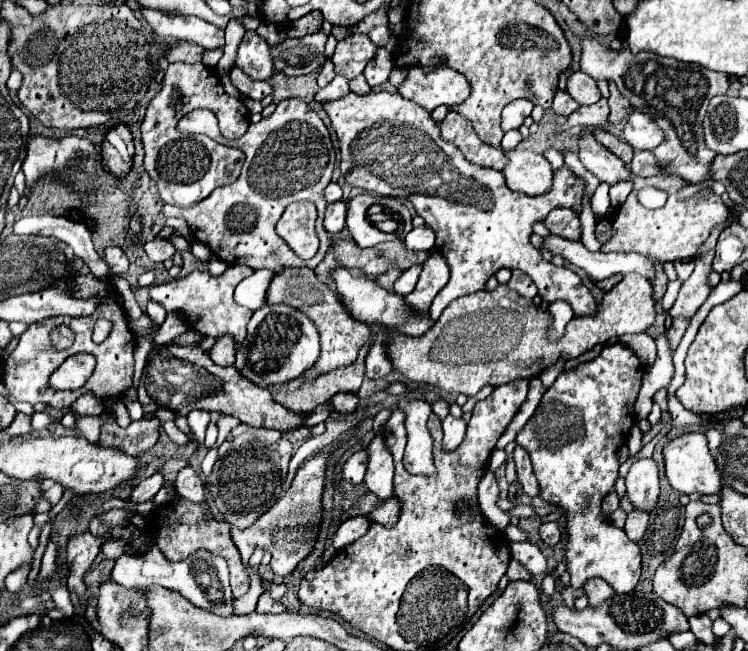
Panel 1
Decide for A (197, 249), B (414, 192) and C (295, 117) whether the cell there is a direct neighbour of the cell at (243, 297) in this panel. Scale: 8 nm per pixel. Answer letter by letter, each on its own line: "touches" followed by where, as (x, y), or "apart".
A: apart
B: apart
C: touches (266, 268)

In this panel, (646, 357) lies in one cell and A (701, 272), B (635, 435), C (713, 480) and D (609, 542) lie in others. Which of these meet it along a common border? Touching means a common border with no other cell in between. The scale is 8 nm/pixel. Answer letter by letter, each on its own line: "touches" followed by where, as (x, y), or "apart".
A: apart
B: apart
C: apart
D: touches (633, 352)

